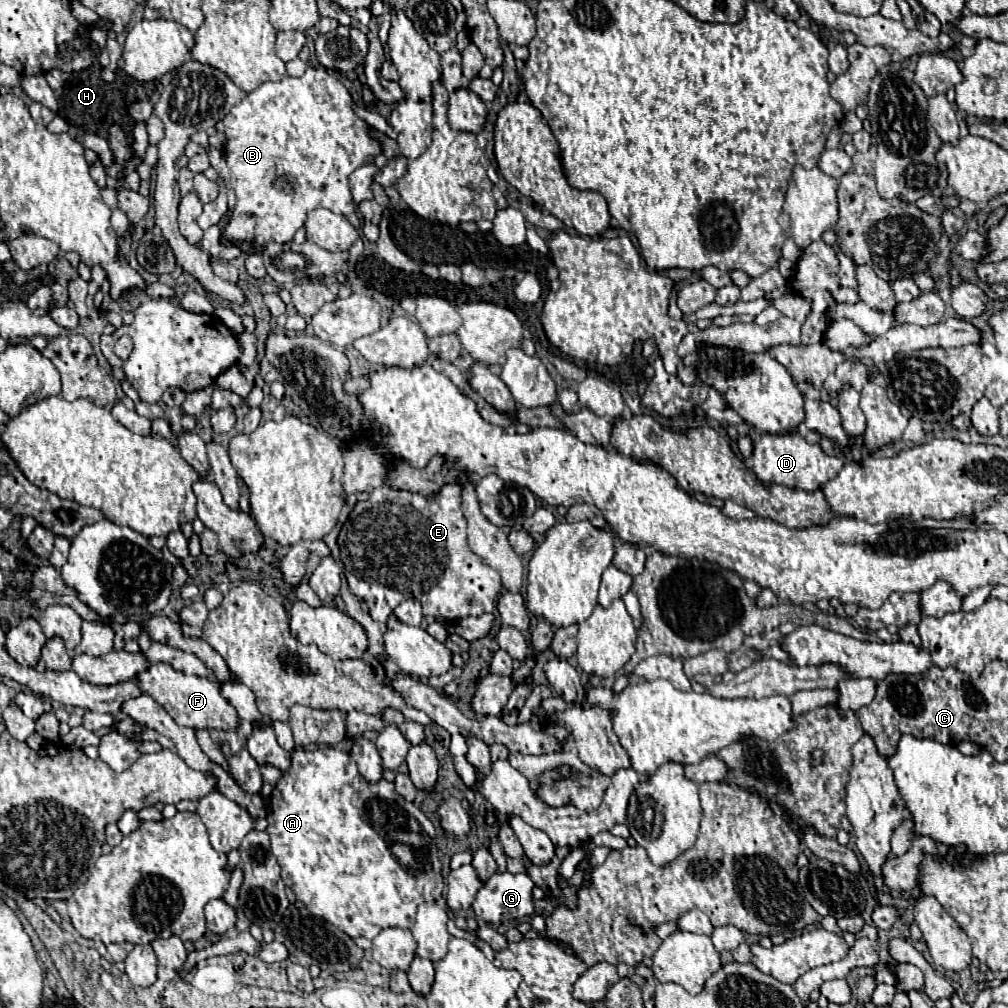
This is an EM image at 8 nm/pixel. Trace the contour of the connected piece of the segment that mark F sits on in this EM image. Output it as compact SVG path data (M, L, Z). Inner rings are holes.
M153 663L147 671L137 675L139 687L151 695L179 725L185 727L205 727L205 729L223 729L233 731L239 729L239 715L223 695L219 695L219 687L215 687L215 679L195 677L175 671L167 663Z

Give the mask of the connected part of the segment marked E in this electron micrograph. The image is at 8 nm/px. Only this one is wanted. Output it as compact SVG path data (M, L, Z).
M389 485L375 489L367 501L355 505L339 533L349 591L363 599L369 615L381 623L389 619L391 611L387 589L393 589L403 599L419 599L425 617L433 615L445 623L491 613L501 593L501 577L473 555L465 529L461 485L445 485L435 499L395 491Z

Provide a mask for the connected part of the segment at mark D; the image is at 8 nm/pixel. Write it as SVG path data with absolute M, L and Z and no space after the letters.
M763 433L761 437L755 439L755 449L751 459L753 459L753 471L761 483L785 485L791 489L803 489L807 493L821 489L823 483L833 479L843 467L843 461L839 457L825 455L819 445L809 445L805 437L799 433L787 433L787 435Z

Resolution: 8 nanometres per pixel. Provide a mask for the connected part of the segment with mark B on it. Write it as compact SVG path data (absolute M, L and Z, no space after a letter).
M309 65L307 71L301 75L301 77L283 77L281 81L267 81L263 83L261 87L257 87L253 93L249 93L241 103L237 103L235 107L231 107L231 111L223 117L223 125L225 125L225 137L227 137L227 143L225 143L225 161L229 165L229 173L231 173L231 187L235 189L235 195L237 195L237 205L231 213L231 219L229 223L225 225L223 229L223 243L237 243L237 241L253 241L253 243L259 243L259 245L265 245L265 243L289 243L295 235L295 231L299 227L303 227L305 219L307 219L307 211L311 209L317 209L317 207L325 207L337 215L351 215L355 213L355 203L353 203L353 197L351 197L351 191L349 191L349 175L361 167L361 165L367 165L367 163L373 163L375 155L381 155L383 149L381 149L381 143L373 137L369 137L369 125L357 117L355 113L355 103L353 103L353 97L349 95L347 87L333 79L323 65Z

